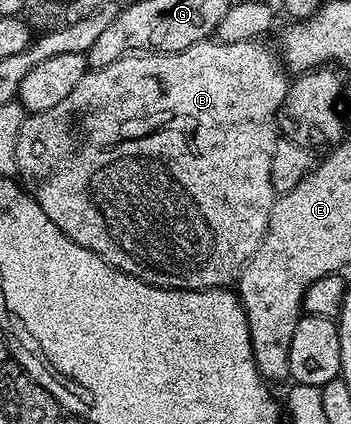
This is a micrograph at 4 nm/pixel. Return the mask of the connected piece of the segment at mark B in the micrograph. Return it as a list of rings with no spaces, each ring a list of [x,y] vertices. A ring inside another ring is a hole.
[[[252,39],[236,41],[235,43],[207,41],[192,45],[183,51],[125,55],[116,61],[112,61],[112,65],[87,70],[85,77],[80,81],[80,85],[76,85],[76,89],[72,89],[72,93],[68,93],[68,97],[64,97],[64,101],[60,101],[60,105],[52,105],[52,109],[44,109],[44,113],[27,114],[26,119],[22,122],[22,128],[16,141],[17,178],[20,180],[21,186],[30,192],[30,196],[40,205],[40,209],[44,209],[44,213],[48,213],[48,217],[52,217],[52,221],[57,227],[72,241],[76,241],[76,245],[84,245],[88,249],[92,249],[92,253],[104,257],[104,261],[108,261],[108,265],[112,265],[140,281],[151,283],[157,287],[178,287],[182,291],[203,291],[213,287],[229,288],[242,274],[243,267],[256,253],[256,249],[260,249],[260,241],[264,241],[264,233],[268,229],[268,217],[272,213],[272,205],[276,198],[272,189],[272,149],[276,149],[276,141],[280,138],[278,112],[282,109],[282,102],[286,96],[286,90],[290,87],[291,80],[288,78],[288,72],[281,58],[275,52],[273,55],[264,44],[265,42]]]

